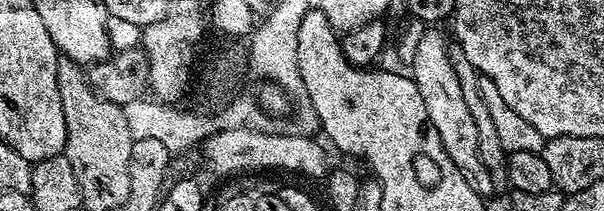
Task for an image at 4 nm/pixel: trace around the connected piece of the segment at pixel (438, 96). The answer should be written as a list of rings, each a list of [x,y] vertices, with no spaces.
[[[425,31],[417,41],[410,64],[410,76],[422,94],[422,103],[426,103],[426,115],[438,131],[438,139],[442,139],[442,147],[446,147],[446,155],[450,155],[450,163],[462,171],[462,179],[474,187],[481,195],[488,195],[494,189],[490,173],[478,155],[478,127],[474,127],[474,115],[470,115],[470,107],[466,107],[466,99],[462,99],[462,86],[454,75],[454,67],[448,58],[449,42],[444,41],[440,33]]]

